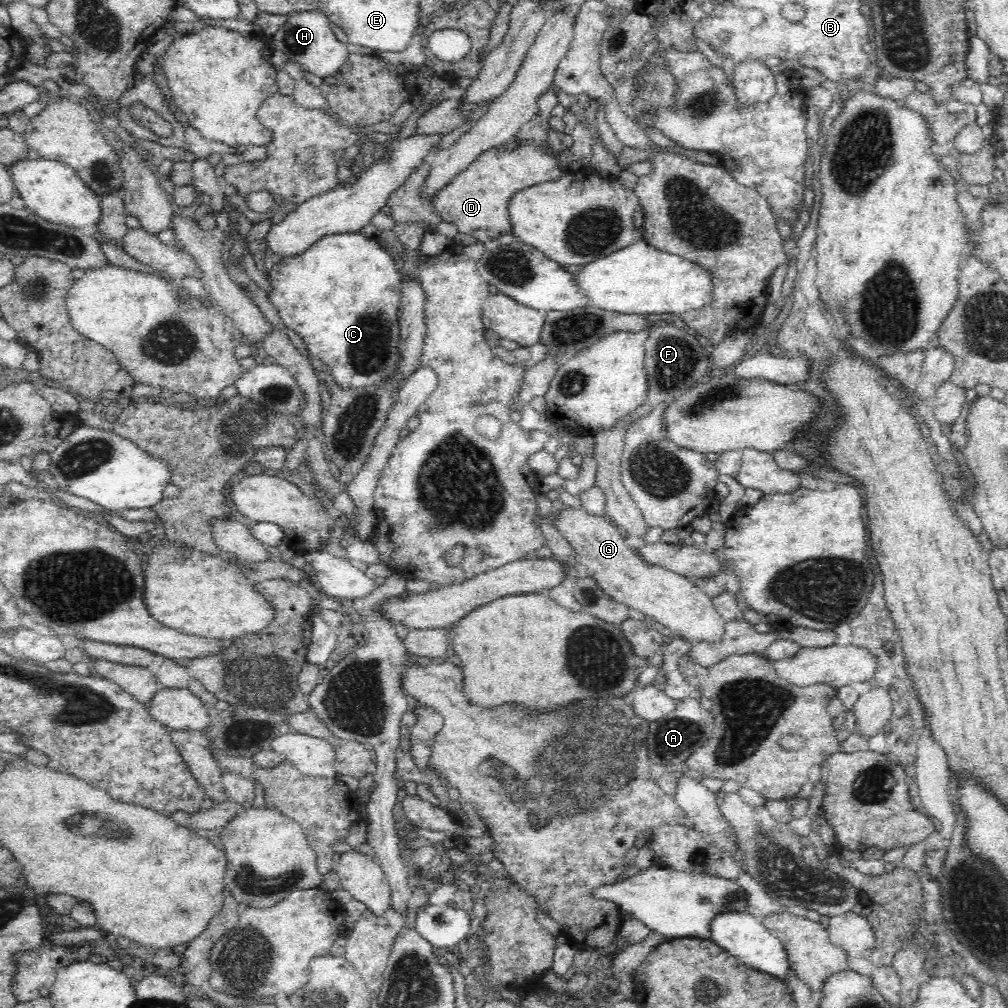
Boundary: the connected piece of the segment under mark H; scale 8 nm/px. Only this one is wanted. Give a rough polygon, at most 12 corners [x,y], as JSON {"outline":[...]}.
{"outline":[[320,9],[294,11],[270,47],[334,76],[348,48]]}

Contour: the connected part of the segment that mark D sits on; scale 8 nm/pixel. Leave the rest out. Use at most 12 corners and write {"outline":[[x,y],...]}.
{"outline":[[555,92],[515,134],[433,198],[462,234],[496,248],[509,202],[567,171],[546,144]]}

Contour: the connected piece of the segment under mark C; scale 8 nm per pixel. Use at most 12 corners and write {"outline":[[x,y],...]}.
{"outline":[[378,238],[282,256],[269,300],[344,389],[400,361],[401,274]]}

